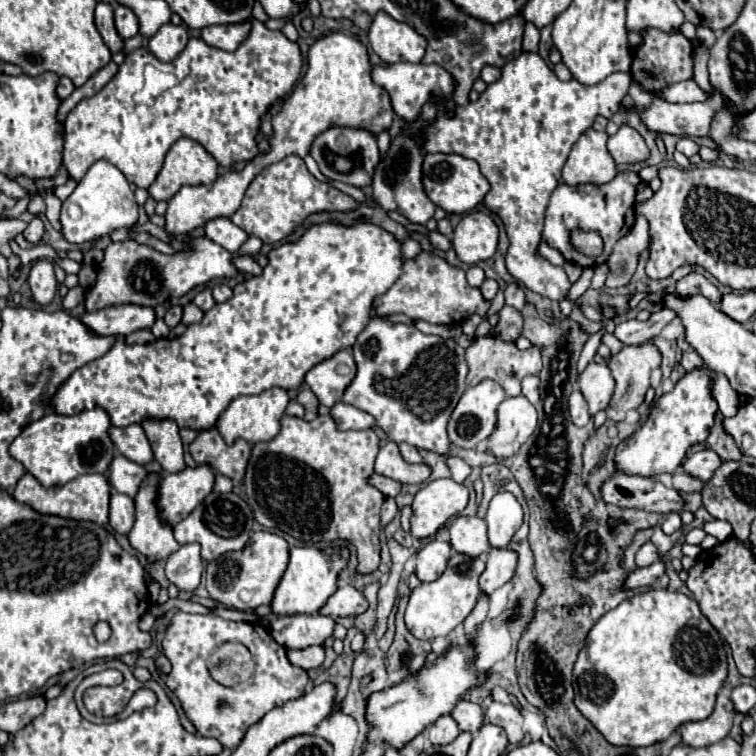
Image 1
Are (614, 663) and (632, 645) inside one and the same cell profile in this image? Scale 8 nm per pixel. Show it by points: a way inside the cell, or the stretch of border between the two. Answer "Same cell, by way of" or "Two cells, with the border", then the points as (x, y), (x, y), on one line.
Same cell, by way of (616, 648)

